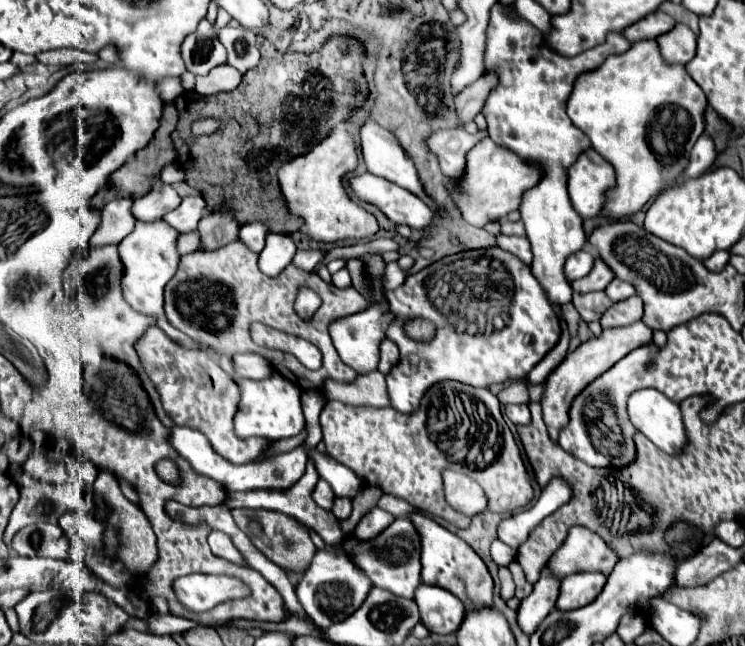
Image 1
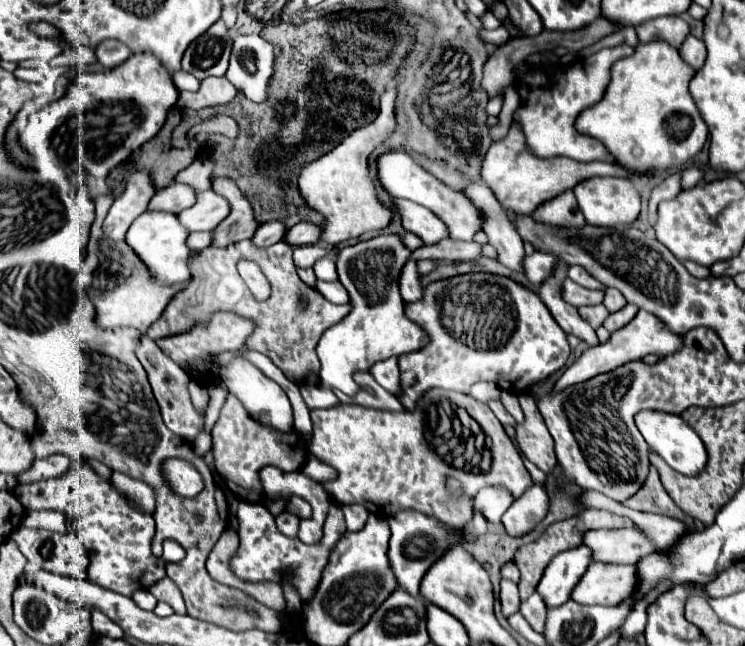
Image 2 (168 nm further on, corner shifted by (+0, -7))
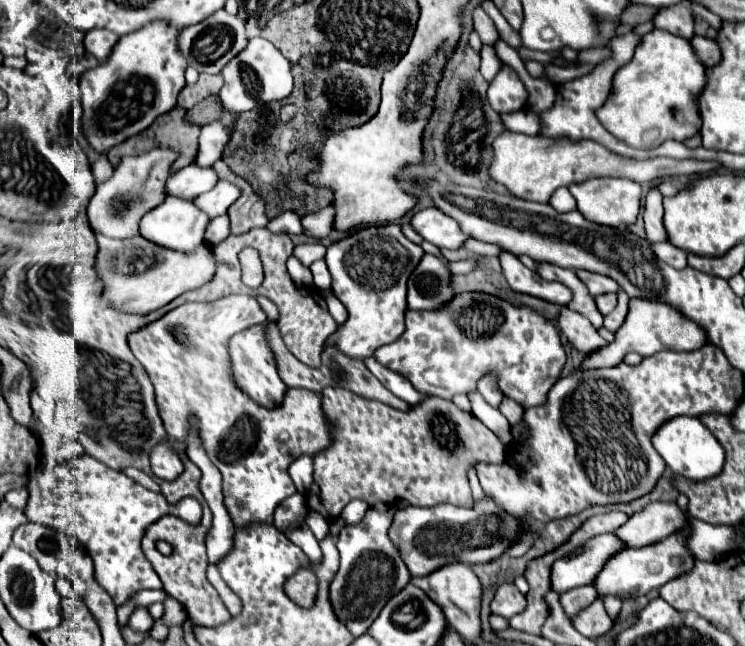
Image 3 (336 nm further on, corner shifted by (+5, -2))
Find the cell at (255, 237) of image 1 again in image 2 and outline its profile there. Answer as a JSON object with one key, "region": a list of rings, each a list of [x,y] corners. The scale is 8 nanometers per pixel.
{"region":[[[266,222],[266,224],[260,224],[252,242],[258,246],[272,246],[274,242],[282,240],[284,234],[286,234],[286,226],[282,222]]]}

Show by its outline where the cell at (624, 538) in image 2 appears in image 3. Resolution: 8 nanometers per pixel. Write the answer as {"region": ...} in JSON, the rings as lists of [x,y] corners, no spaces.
{"region":[[[659,501],[633,513],[625,525],[613,531],[613,535],[625,547],[645,547],[649,543],[659,543],[681,527],[687,527],[687,515],[677,503]]]}

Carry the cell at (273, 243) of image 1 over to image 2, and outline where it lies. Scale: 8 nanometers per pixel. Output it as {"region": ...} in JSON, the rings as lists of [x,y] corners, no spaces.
{"region":[[[300,222],[294,228],[290,228],[284,236],[284,240],[292,246],[300,246],[300,244],[316,244],[320,240],[322,234],[322,226],[318,224],[310,224],[310,222]]]}

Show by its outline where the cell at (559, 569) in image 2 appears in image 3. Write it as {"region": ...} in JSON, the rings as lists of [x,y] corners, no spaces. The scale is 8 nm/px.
{"region":[[[611,533],[595,535],[593,539],[589,539],[589,543],[585,543],[585,547],[579,547],[577,551],[573,551],[567,557],[561,557],[561,559],[557,559],[553,563],[553,567],[551,567],[551,589],[557,591],[557,593],[565,593],[565,591],[569,591],[573,587],[581,587],[581,585],[593,583],[595,575],[601,571],[601,567],[605,565],[605,561],[615,551],[621,551],[621,549],[623,549],[623,545]]]}

